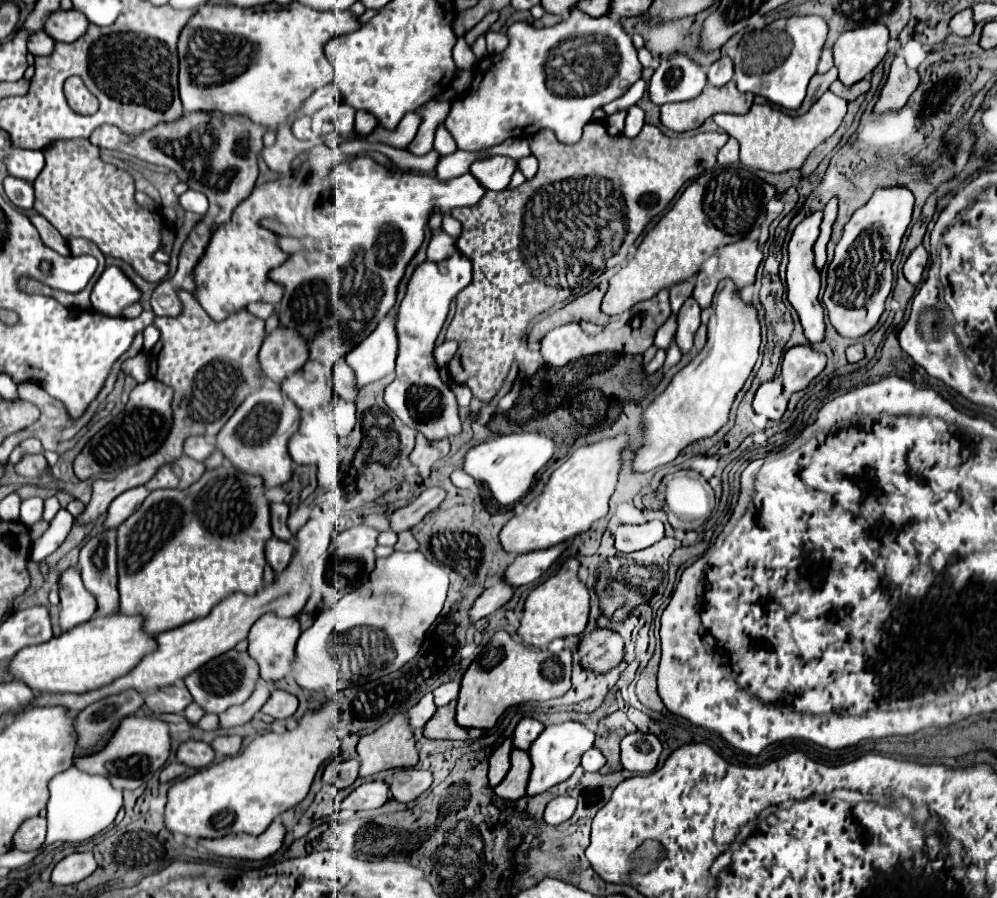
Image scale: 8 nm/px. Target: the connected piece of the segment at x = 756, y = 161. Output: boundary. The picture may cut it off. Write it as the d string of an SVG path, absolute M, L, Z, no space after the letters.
M826 91L802 117L790 117L782 111L772 109L770 105L754 103L750 111L744 115L716 113L714 121L718 127L722 127L730 137L734 137L740 143L740 161L746 167L770 173L782 173L788 169L800 169L810 151L838 129L844 115L846 115L846 101L842 97L836 97L832 91Z

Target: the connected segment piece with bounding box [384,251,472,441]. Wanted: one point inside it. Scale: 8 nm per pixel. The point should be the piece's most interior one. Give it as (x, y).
(417, 396)

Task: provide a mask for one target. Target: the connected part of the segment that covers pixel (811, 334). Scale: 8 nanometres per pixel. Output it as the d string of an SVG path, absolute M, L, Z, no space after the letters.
M814 211L812 215L808 215L802 223L798 223L798 227L792 233L792 239L788 243L788 269L786 269L786 283L788 283L788 301L792 303L792 307L796 309L800 323L804 327L804 335L810 343L820 343L826 337L826 323L824 323L824 307L818 301L818 291L820 291L820 275L816 273L814 267L814 253L812 253L812 245L818 237L820 231L820 223L822 223L822 211Z

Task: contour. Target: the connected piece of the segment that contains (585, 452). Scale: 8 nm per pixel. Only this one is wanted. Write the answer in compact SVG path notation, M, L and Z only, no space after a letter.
M620 433L614 439L596 441L578 447L548 479L542 493L534 497L522 515L514 515L500 531L502 547L508 553L520 555L536 549L546 549L562 541L570 541L578 533L608 513L608 501L618 483L622 469L622 453L630 449L628 435Z

